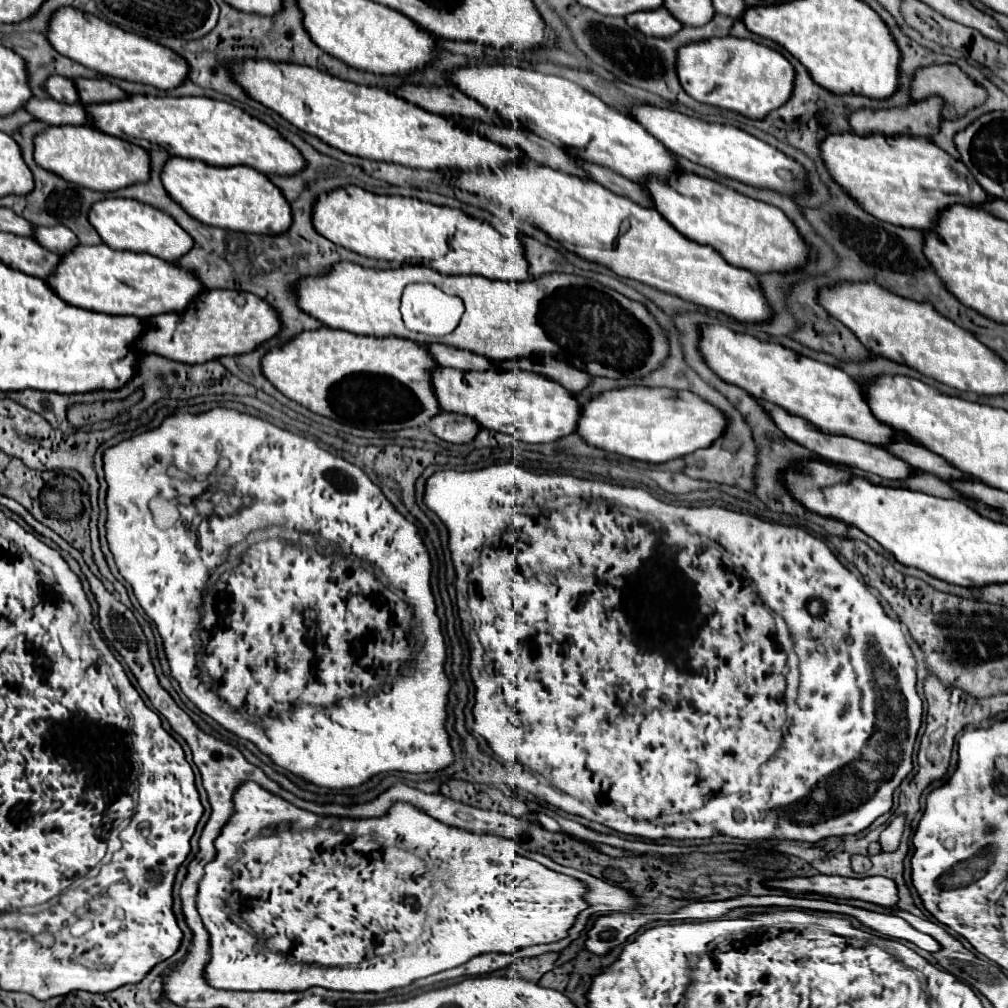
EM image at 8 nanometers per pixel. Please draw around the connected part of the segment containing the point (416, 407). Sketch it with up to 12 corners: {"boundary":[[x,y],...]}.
{"boundary":[[333,328],[263,374],[337,422],[385,432],[437,412],[429,350]]}

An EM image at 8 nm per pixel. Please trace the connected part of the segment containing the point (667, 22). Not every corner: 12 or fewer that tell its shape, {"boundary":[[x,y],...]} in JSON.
{"boundary":[[665,8],[633,12],[631,28],[669,38],[683,28]]}

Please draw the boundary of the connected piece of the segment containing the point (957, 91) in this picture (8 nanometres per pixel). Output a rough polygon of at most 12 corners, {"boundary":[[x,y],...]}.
{"boundary":[[957,64],[917,70],[915,102],[941,96],[943,118],[981,106],[987,90]]}

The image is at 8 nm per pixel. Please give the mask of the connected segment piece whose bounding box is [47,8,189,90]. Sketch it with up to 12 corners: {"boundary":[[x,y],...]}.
{"boundary":[[75,8],[53,14],[59,54],[159,90],[189,64],[171,48]]}

